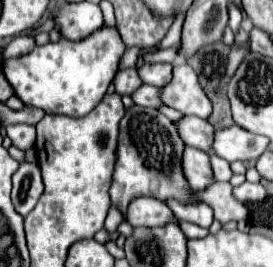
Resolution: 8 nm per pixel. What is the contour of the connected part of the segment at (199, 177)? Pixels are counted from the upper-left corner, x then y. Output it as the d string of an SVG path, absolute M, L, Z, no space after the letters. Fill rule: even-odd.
M186 147L182 157L182 167L184 167L186 181L190 183L194 191L204 191L208 185L216 181L212 165L210 165L210 155L200 149Z

